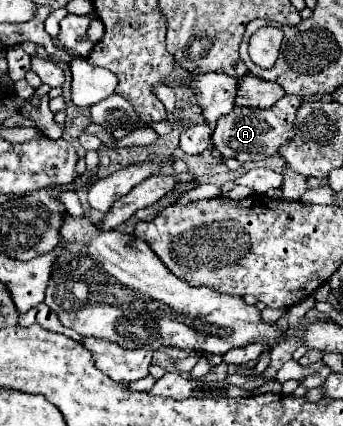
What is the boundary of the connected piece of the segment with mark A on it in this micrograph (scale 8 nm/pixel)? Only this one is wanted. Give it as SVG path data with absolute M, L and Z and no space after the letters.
M284 95L276 101L276 105L272 105L272 109L248 109L236 105L228 115L218 119L218 125L212 133L212 141L226 159L234 157L240 163L264 161L276 155L278 147L290 143L292 135L296 135L292 119L296 117L296 107L300 107L300 103L304 103L300 95Z

